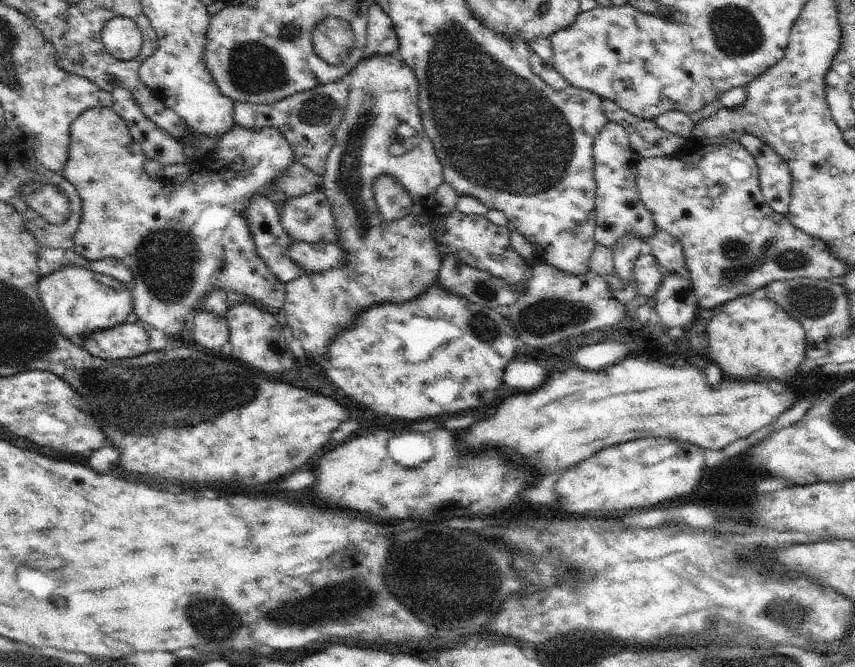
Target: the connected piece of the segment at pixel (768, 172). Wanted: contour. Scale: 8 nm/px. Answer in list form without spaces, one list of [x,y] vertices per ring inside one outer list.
[[[746,134],[739,140],[756,159],[759,180],[766,204],[787,216],[791,203],[792,172],[790,166],[774,149],[754,134]]]

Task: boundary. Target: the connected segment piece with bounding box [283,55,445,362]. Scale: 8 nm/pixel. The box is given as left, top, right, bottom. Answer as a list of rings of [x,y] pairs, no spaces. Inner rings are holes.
[[[396,55],[372,56],[372,58],[368,58],[368,60],[363,58],[356,65],[356,68],[353,68],[347,74],[346,79],[349,80],[351,86],[350,96],[348,96],[348,106],[346,106],[346,112],[344,112],[340,126],[336,128],[336,132],[334,133],[334,146],[330,149],[329,155],[327,156],[322,180],[322,190],[327,196],[327,199],[330,201],[331,211],[334,213],[334,228],[338,230],[338,240],[336,240],[336,244],[342,248],[344,252],[346,252],[346,266],[342,266],[342,268],[332,268],[331,270],[326,271],[319,271],[316,273],[302,274],[302,276],[296,278],[296,280],[285,284],[286,296],[283,309],[286,318],[285,321],[288,322],[287,333],[293,334],[296,338],[298,338],[298,340],[300,340],[302,343],[302,348],[305,350],[306,356],[308,356],[308,360],[320,362],[325,360],[324,356],[326,356],[326,348],[328,348],[328,346],[330,346],[330,342],[332,342],[332,340],[338,336],[338,332],[342,332],[342,330],[346,330],[346,328],[352,328],[352,326],[356,324],[356,318],[358,318],[358,314],[360,314],[362,310],[366,310],[366,308],[372,308],[372,306],[376,306],[376,304],[386,304],[386,302],[404,304],[404,302],[408,302],[408,300],[414,300],[416,296],[420,296],[422,292],[426,292],[426,288],[428,288],[430,284],[434,284],[434,282],[436,282],[436,278],[443,261],[442,256],[440,256],[440,252],[438,252],[438,242],[436,242],[435,236],[432,235],[432,232],[434,232],[434,221],[438,216],[436,210],[437,204],[435,194],[436,190],[438,190],[438,186],[440,186],[442,182],[445,182],[443,177],[443,166],[436,154],[433,142],[426,134],[422,124],[421,114],[417,104],[418,81],[414,71],[407,64],[404,64],[404,62],[402,62]],[[402,122],[406,122],[406,124],[415,130],[416,133],[419,133],[419,135],[422,137],[422,141],[413,150],[406,152],[406,154],[392,156],[392,154],[388,152],[388,146],[392,144],[394,132],[396,132],[396,128],[398,128]],[[384,175],[394,176],[396,182],[402,184],[402,186],[406,188],[406,192],[410,194],[413,204],[411,207],[411,212],[404,216],[404,218],[400,218],[400,220],[394,220],[394,222],[379,223],[381,220],[380,212],[378,205],[376,204],[376,199],[374,198],[373,184],[374,180],[376,180],[378,176]]]

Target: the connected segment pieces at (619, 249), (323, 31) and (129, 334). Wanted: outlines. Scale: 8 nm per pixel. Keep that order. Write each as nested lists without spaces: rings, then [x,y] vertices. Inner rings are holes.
[[[626,234],[614,245],[614,270],[618,278],[622,278],[622,286],[628,286],[634,279],[634,262],[640,256],[642,248],[642,236]]]
[[[326,18],[312,30],[314,52],[328,64],[339,65],[350,56],[356,38],[350,24],[342,18]]]
[[[120,324],[83,338],[83,349],[105,361],[130,359],[148,353],[149,337],[140,325]]]

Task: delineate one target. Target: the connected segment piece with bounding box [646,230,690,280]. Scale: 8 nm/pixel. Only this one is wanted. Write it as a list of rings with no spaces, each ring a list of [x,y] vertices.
[[[656,230],[656,234],[650,236],[646,242],[651,246],[651,253],[658,261],[664,276],[670,272],[676,272],[678,275],[684,276],[686,280],[690,280],[690,272],[686,268],[683,248],[677,238],[668,232]]]

